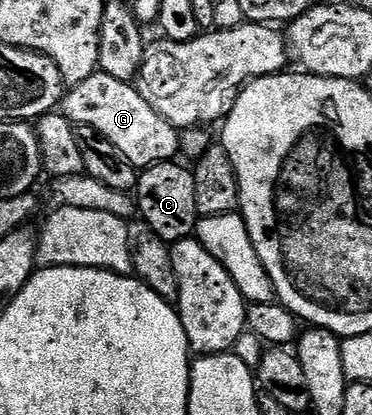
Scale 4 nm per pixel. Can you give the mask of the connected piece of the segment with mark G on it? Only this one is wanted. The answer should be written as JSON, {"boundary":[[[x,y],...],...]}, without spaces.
{"boundary":[[[95,72],[84,80],[84,84],[69,87],[60,103],[60,110],[75,127],[95,130],[136,167],[173,162],[179,157],[180,131],[168,124],[168,120],[164,120],[164,116],[160,116],[144,96],[140,96],[137,85],[116,80],[116,76]]]}

